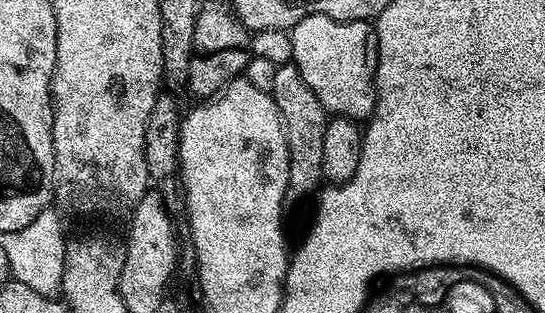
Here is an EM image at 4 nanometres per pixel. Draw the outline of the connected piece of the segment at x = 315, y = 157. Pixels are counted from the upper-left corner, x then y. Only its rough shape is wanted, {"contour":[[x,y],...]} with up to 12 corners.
{"contour":[[292,61],[270,94],[286,130],[289,194],[322,178],[328,112]]}

